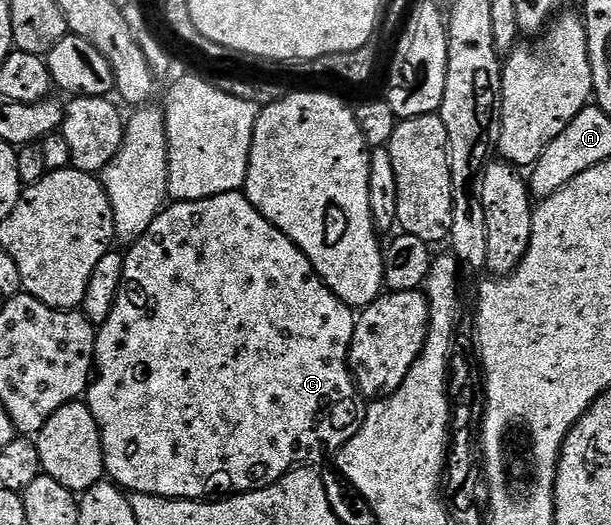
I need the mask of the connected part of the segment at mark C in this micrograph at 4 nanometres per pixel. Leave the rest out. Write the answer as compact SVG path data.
M244 193L220 194L219 196L211 196L203 200L195 200L194 202L173 202L166 205L161 213L151 224L151 228L147 228L139 241L132 243L128 247L125 254L125 267L123 268L123 280L121 287L117 293L117 299L113 305L113 311L107 321L97 330L97 353L95 355L95 377L92 379L91 385L87 391L87 405L89 411L95 416L97 427L101 433L101 447L103 448L103 456L105 457L105 472L112 481L126 491L133 494L153 494L157 498L192 498L194 500L209 500L214 496L232 496L235 494L244 494L251 490L261 490L264 486L275 484L283 475L288 474L290 470L300 467L302 464L317 464L313 462L321 462L324 458L332 459L337 451L342 450L347 444L347 440L351 440L351 436L355 436L355 432L359 432L359 428L365 419L365 411L367 402L362 397L360 390L349 368L349 346L352 343L353 327L355 323L355 314L348 304L339 301L325 282L318 276L317 269L313 267L307 255L305 255L290 238L279 228L275 228L265 219L262 214L257 211L245 197Z

